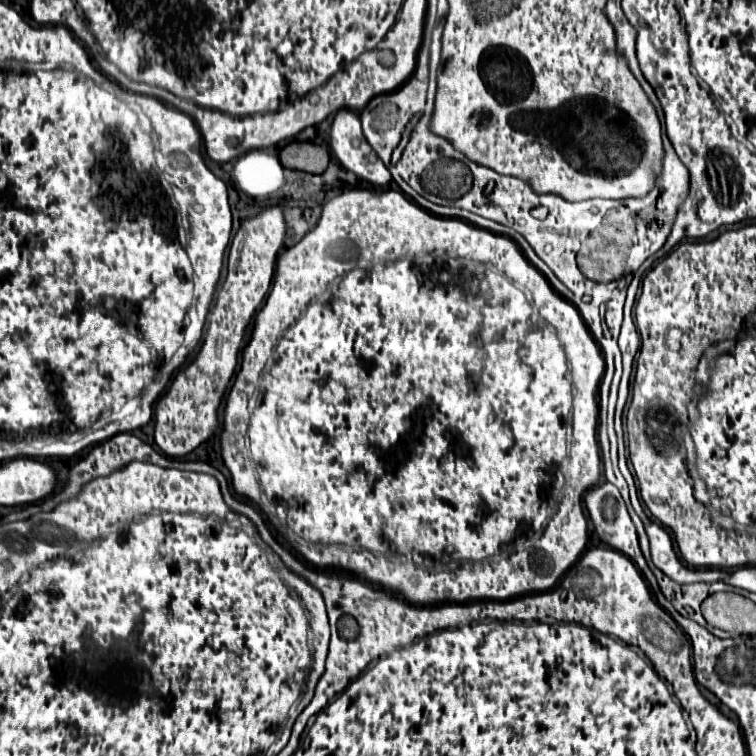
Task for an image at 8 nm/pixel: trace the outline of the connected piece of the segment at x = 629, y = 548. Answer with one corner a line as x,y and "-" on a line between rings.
597,484
585,494
585,506
599,538
631,560
643,560
635,526
627,514
619,490
609,484

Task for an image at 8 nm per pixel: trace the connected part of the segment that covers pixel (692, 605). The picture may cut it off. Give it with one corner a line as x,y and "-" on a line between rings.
657,576
657,582
661,586
661,592
665,594
665,598
675,606
675,610
685,616
685,618
691,618
695,622
699,622
701,626
705,626
705,620
701,616
701,602
713,594
713,592
727,592
727,590
733,590
731,586
723,584
723,582
715,582
715,584
689,584
689,586
681,586
681,584
675,584
671,578
665,578
665,576

